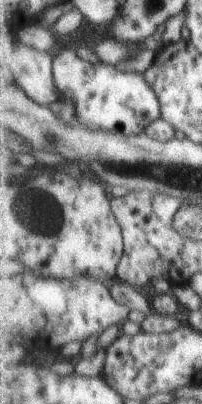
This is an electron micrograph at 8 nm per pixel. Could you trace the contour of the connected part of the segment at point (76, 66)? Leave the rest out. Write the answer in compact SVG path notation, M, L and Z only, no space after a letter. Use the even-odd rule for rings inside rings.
M62 49L53 58L53 77L59 92L73 101L74 120L91 131L142 135L149 124L162 118L161 102L145 73L118 68L102 61L86 62L74 50Z

